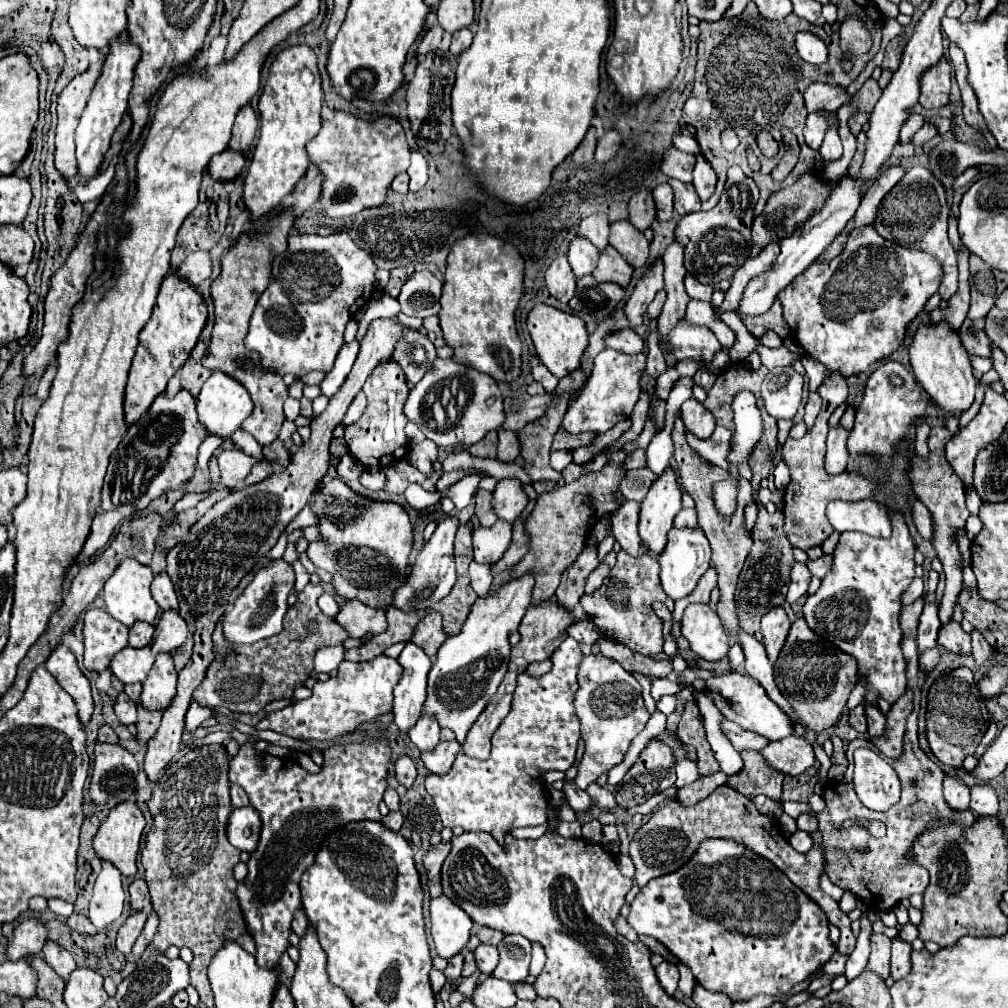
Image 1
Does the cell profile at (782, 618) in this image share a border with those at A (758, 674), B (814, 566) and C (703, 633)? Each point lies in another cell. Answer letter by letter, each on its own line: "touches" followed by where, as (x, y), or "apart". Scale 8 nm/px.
A: touches (766, 651)
B: apart
C: apart

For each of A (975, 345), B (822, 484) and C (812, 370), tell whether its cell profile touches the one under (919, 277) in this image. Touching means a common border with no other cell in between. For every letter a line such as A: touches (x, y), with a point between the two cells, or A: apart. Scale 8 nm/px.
A: apart
B: touches (838, 371)
C: touches (817, 361)

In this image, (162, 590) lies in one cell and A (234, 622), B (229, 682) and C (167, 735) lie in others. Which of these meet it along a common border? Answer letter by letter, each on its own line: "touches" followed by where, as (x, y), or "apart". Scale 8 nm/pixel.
A: apart
B: apart
C: touches (173, 587)

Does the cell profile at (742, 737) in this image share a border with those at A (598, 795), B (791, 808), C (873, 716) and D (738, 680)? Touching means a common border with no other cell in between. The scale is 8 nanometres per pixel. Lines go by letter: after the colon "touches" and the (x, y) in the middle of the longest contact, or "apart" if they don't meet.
A: apart
B: apart
C: apart
D: touches (748, 729)

